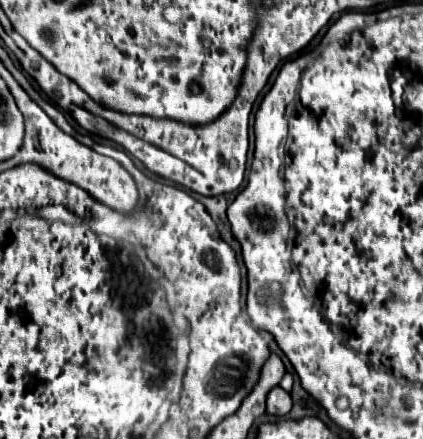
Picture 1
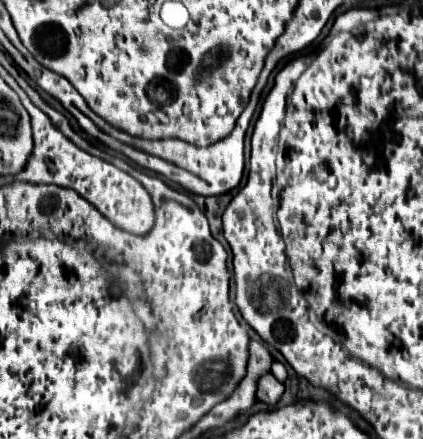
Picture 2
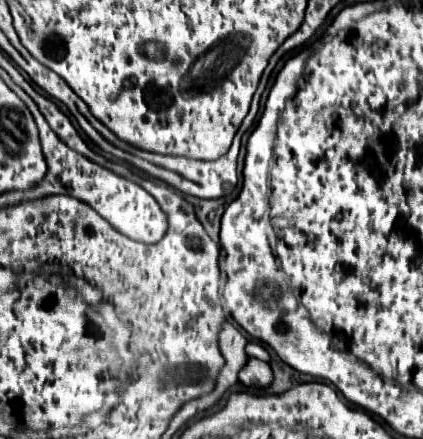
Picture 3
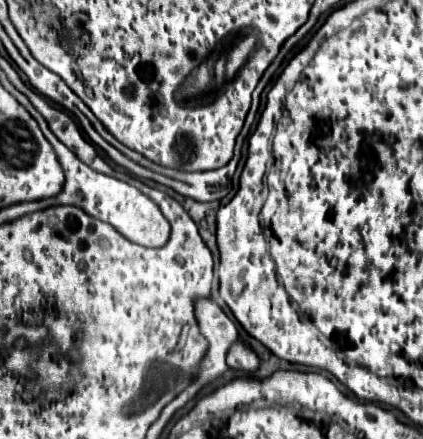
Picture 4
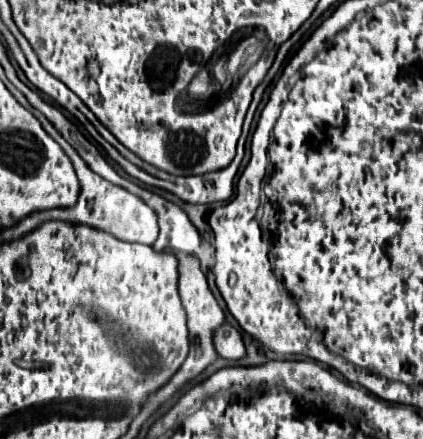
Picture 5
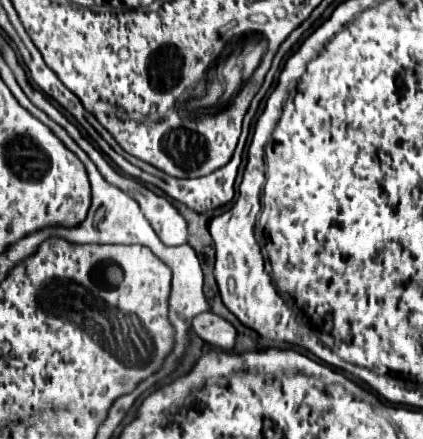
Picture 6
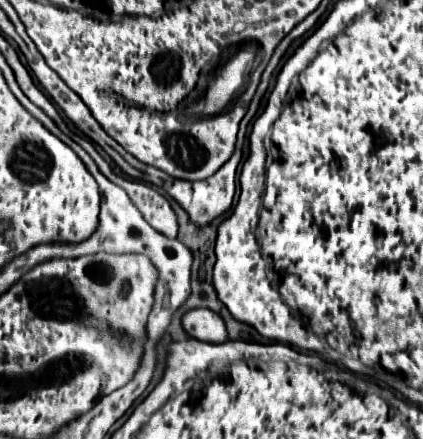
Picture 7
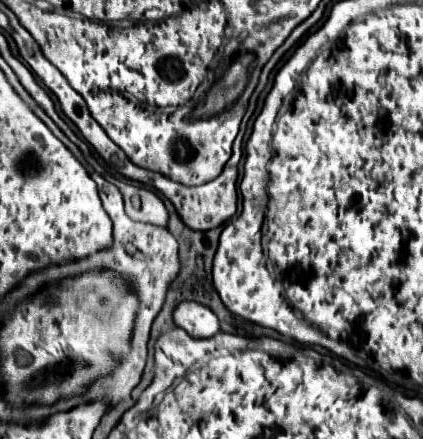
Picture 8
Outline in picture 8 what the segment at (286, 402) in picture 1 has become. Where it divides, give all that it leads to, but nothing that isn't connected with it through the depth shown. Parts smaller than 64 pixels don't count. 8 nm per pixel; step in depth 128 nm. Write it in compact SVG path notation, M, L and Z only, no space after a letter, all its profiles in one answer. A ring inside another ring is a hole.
M194 300L180 302L174 308L172 318L174 318L176 326L184 328L194 338L210 338L220 330L216 314L210 308L198 304Z

